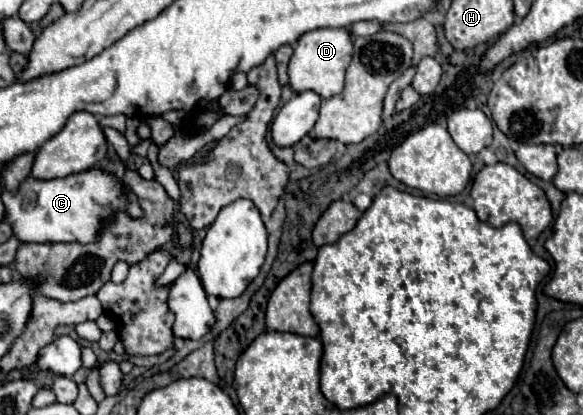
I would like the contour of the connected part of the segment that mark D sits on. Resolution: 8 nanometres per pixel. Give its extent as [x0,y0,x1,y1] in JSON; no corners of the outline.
[289,28,353,98]

